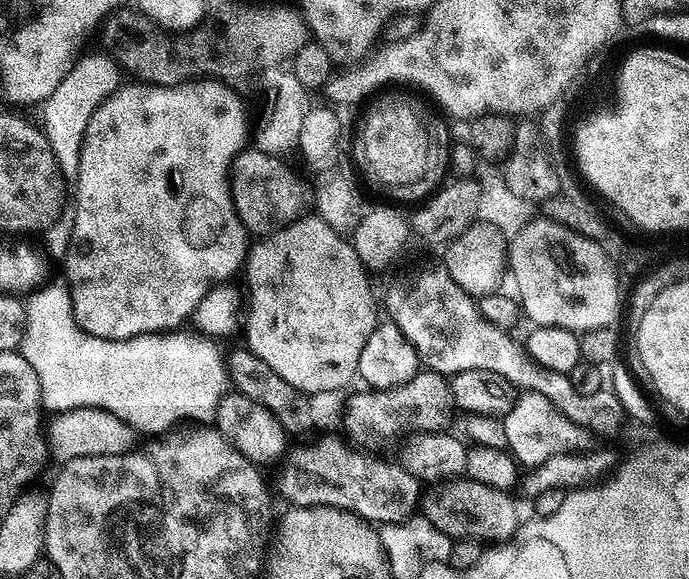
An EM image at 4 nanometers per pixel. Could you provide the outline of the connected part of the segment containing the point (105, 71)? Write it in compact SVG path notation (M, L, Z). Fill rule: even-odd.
M77 59L66 74L66 78L58 82L58 88L54 90L54 94L50 94L50 98L44 101L42 127L48 136L50 146L54 150L54 158L64 177L76 178L78 176L87 126L96 109L112 96L121 87L121 84L122 72L112 72L108 64L92 64L92 68L88 68L88 64L81 64Z

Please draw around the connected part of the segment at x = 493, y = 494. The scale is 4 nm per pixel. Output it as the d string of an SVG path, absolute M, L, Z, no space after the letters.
M467 478L441 480L429 488L422 496L422 516L453 541L508 542L520 530L522 517L512 492L494 490L494 486L482 486L482 482Z

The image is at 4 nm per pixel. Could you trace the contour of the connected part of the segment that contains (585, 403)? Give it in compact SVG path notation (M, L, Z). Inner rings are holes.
M443 266L436 268L420 268L417 272L412 272L409 276L400 276L388 288L388 297L383 297L382 304L388 307L391 323L398 326L398 330L402 330L402 334L406 334L406 338L410 342L410 346L416 348L416 353L420 359L421 365L430 372L442 372L445 377L451 378L454 373L462 370L490 370L490 374L498 374L502 378L506 378L506 382L510 382L513 388L526 392L537 392L546 398L550 398L550 402L554 402L554 406L558 406L558 410L562 410L562 414L566 414L566 418L570 418L570 422L574 422L578 426L582 426L585 430L592 433L593 437L600 436L616 436L624 428L626 423L626 415L623 410L622 403L619 402L614 392L611 390L601 390L598 394L578 394L578 390L574 390L574 382L570 382L568 374L558 374L558 370L546 370L546 366L538 366L538 362L534 362L534 358L530 358L530 354L525 352L523 347L512 337L511 331L498 327L485 319L480 313L479 305L466 294L466 290L462 290L462 286L458 286L458 282L454 282L454 278L450 278L450 274Z

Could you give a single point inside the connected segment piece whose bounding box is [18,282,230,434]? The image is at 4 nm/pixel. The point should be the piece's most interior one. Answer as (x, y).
(154, 381)

